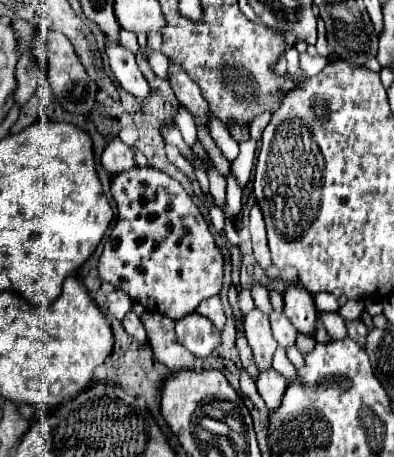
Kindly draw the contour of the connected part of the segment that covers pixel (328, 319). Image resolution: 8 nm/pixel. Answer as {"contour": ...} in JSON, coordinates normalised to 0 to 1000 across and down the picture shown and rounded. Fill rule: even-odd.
{"contour":[[[840,683],[840,687],[810,687],[810,700],[825,709],[835,735],[845,744],[871,744],[881,740],[881,709],[865,691],[855,691],[855,683]]]}

